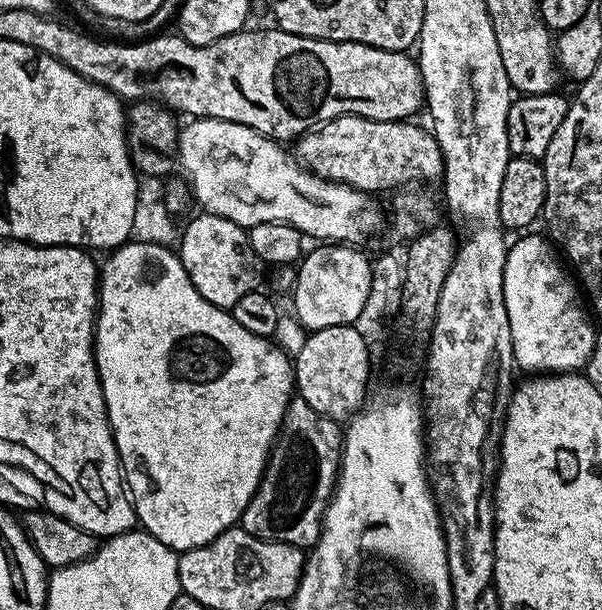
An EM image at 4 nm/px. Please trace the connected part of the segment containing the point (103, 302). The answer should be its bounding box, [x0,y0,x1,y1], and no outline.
[95,239,291,551]

